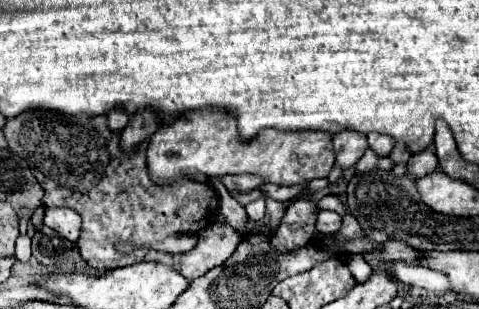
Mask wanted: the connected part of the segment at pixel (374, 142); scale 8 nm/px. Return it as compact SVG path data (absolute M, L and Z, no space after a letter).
M369 133L369 147L379 155L379 157L387 157L393 151L395 141L389 135L381 135L381 133Z

